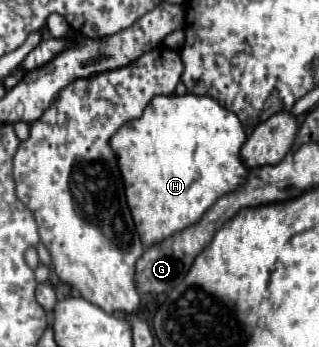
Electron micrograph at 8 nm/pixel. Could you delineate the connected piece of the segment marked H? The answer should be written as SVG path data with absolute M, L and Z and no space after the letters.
M195 94L155 96L141 118L123 124L111 136L109 146L117 154L127 206L145 246L153 246L189 224L195 224L219 196L233 192L233 188L243 184L247 168L239 158L239 150L245 140L245 130L233 112L219 106L217 100L209 96Z

